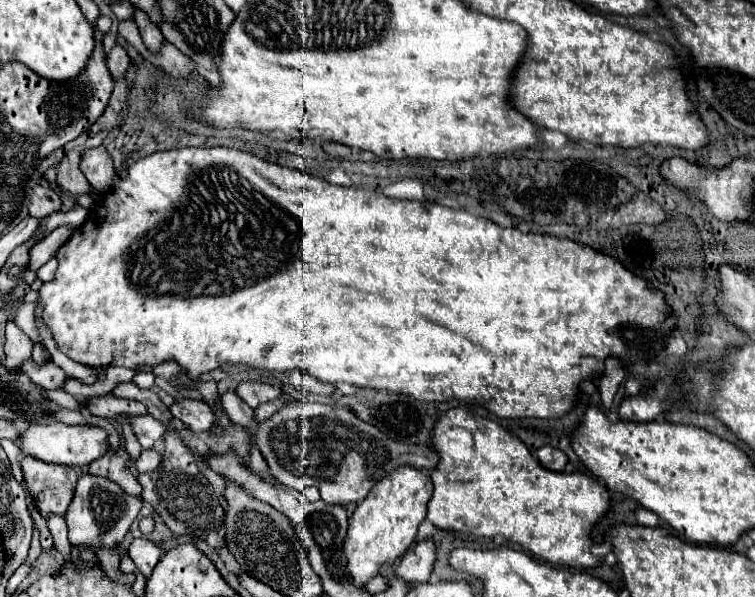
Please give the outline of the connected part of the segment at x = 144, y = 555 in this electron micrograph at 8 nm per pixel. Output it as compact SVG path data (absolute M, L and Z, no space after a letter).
M134 538L128 552L130 552L130 558L136 564L138 572L142 572L146 578L152 574L154 566L158 564L158 560L164 554L162 548L148 538Z

